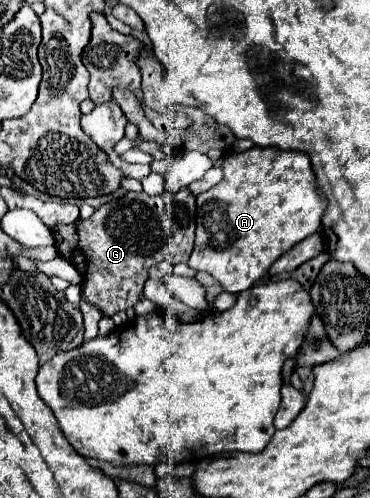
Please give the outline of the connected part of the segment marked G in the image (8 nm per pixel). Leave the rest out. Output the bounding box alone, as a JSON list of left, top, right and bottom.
[51,187,195,317]

